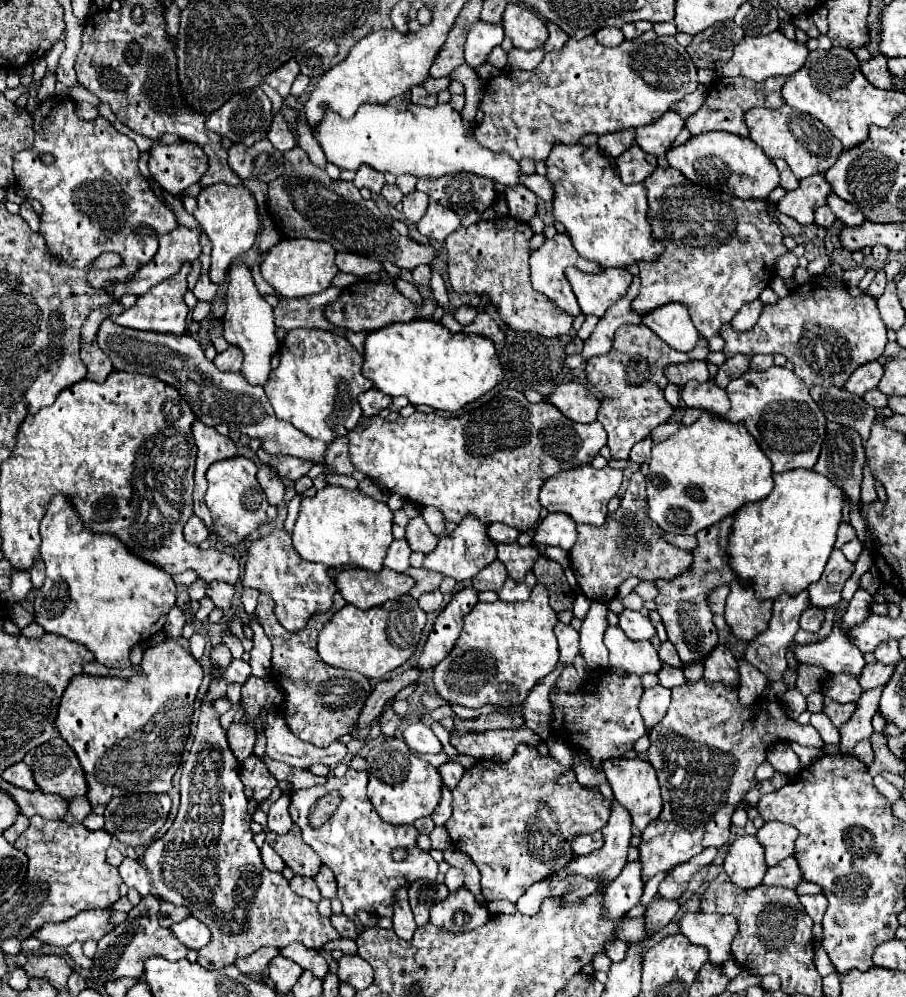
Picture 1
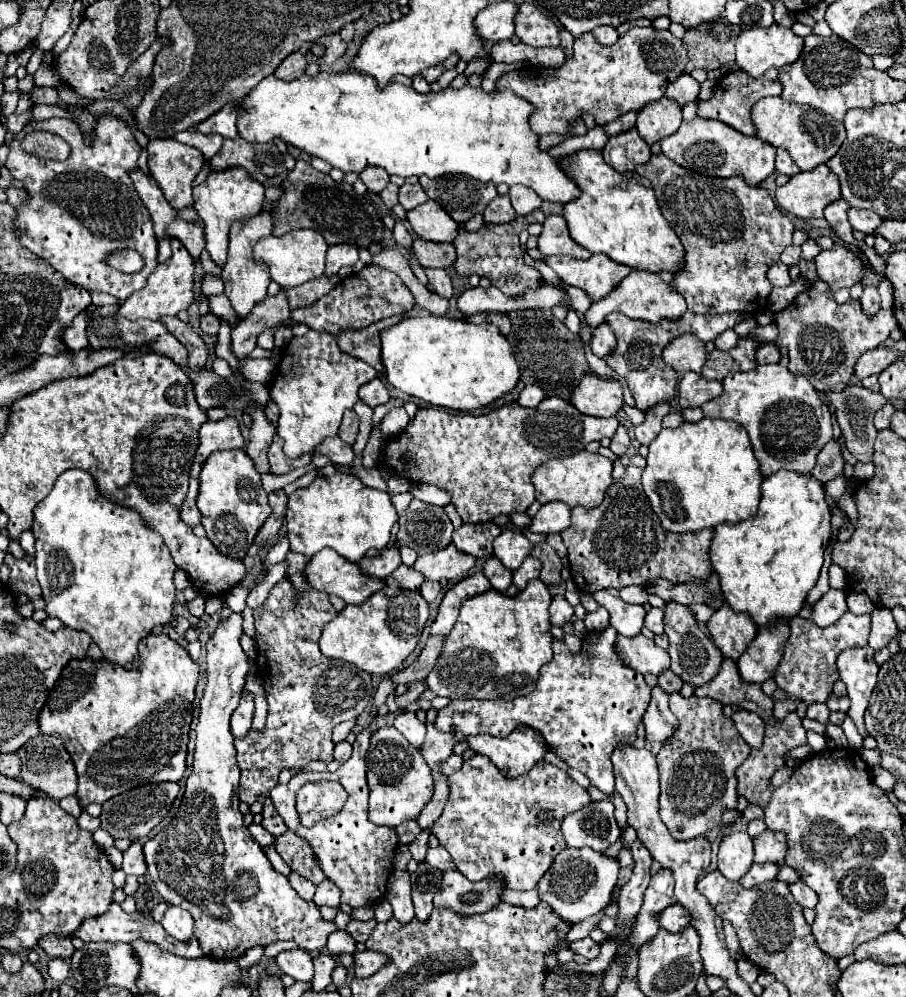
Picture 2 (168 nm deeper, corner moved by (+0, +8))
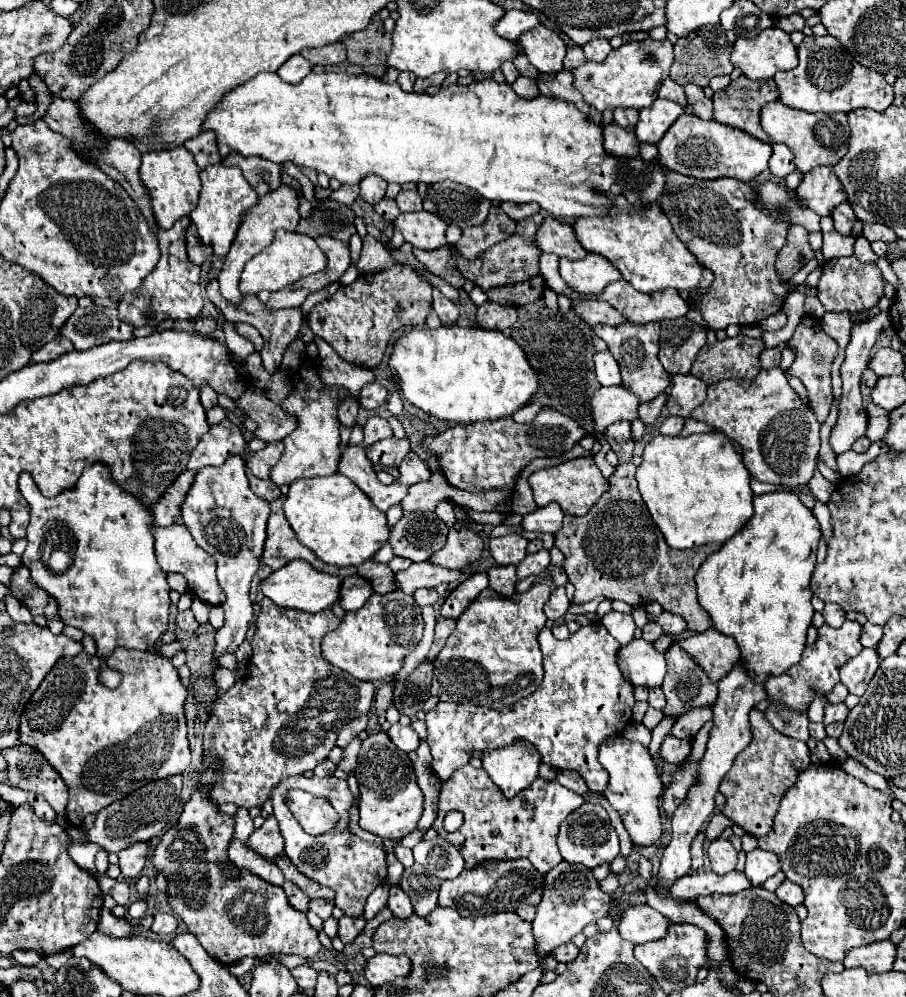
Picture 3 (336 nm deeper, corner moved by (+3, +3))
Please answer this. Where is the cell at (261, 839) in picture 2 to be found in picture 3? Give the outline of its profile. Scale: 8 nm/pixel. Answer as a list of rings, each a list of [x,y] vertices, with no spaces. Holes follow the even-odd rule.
[[[238,808],[238,810],[236,810],[236,814],[232,816],[232,820],[234,820],[234,836],[236,836],[238,840],[246,842],[246,840],[248,840],[248,836],[254,832],[252,818],[250,818],[248,810],[246,810],[246,808]]]

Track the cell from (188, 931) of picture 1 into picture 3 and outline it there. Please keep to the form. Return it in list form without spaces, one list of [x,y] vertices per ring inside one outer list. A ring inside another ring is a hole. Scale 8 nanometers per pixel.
[[[154,914],[154,924],[152,932],[158,936],[168,936],[174,934],[178,928],[178,920],[172,914]]]

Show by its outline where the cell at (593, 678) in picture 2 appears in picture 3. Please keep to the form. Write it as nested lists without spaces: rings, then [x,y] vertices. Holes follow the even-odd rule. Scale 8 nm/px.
[[[600,622],[582,626],[576,634],[570,634],[566,640],[556,640],[552,636],[550,628],[544,628],[538,634],[538,644],[544,654],[544,662],[542,662],[544,680],[532,696],[528,696],[504,710],[486,710],[480,706],[456,706],[456,704],[438,702],[426,714],[426,720],[424,720],[428,726],[426,740],[432,750],[430,770],[440,782],[446,782],[454,770],[468,764],[474,750],[504,748],[504,746],[512,744],[514,740],[522,738],[522,740],[532,742],[538,748],[544,764],[552,766],[556,770],[574,770],[586,780],[586,784],[592,792],[604,792],[604,788],[608,784],[608,774],[598,764],[598,758],[596,758],[598,746],[608,736],[620,734],[626,728],[626,724],[632,720],[632,706],[636,704],[634,694],[632,694],[634,686],[628,680],[624,680],[624,676],[620,674],[620,668],[616,664],[616,654],[618,654],[620,644],[604,630],[604,626],[600,626]]]

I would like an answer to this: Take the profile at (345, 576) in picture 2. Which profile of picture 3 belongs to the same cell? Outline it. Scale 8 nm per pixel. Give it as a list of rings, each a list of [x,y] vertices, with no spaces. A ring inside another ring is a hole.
[[[292,560],[286,566],[282,566],[280,570],[272,572],[268,578],[264,578],[260,582],[260,590],[262,590],[262,594],[266,598],[276,602],[276,606],[280,606],[280,608],[296,608],[296,610],[304,610],[304,612],[320,612],[324,608],[330,608],[338,600],[340,582],[342,582],[342,578],[318,572],[306,560]]]

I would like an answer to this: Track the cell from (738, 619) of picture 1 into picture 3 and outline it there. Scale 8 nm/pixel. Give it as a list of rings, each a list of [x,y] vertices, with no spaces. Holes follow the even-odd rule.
[[[712,628],[702,634],[680,638],[678,646],[688,652],[714,682],[724,678],[740,660],[740,648],[734,638],[728,638]]]

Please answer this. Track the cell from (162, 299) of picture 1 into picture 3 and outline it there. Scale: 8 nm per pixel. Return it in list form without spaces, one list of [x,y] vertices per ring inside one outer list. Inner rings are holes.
[[[180,218],[170,230],[158,230],[160,242],[160,260],[152,274],[144,278],[140,290],[126,292],[124,298],[118,302],[118,316],[122,322],[130,326],[158,326],[162,320],[194,320],[202,310],[202,296],[200,296],[200,266],[192,264],[186,254],[186,228],[190,226],[190,218]]]

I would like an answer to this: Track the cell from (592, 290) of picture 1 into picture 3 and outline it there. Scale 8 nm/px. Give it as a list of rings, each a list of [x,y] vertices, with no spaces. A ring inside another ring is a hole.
[[[588,252],[582,260],[560,258],[560,276],[580,294],[602,292],[610,282],[622,278],[604,256],[592,252]]]

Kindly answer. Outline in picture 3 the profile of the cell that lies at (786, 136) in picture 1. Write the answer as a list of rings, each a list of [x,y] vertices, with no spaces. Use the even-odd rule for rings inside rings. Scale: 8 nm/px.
[[[776,100],[776,102],[768,102],[768,106],[762,108],[760,122],[770,136],[770,142],[784,142],[786,146],[792,148],[796,156],[796,166],[802,172],[808,172],[816,166],[836,166],[836,162],[840,162],[844,154],[848,152],[850,128],[848,128],[848,118],[844,112],[810,114],[804,110],[784,106],[780,100]]]

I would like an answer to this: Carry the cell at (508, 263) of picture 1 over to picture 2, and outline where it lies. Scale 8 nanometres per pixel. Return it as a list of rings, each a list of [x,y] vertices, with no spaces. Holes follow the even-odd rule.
[[[537,209],[525,217],[517,217],[511,223],[483,225],[479,231],[467,231],[465,227],[461,227],[455,241],[453,241],[453,245],[457,249],[457,259],[453,265],[455,273],[463,279],[467,279],[471,275],[487,277],[493,287],[501,289],[509,297],[519,297],[519,295],[527,293],[527,289],[539,289],[541,273],[525,263],[523,251],[519,247],[519,233],[535,221],[543,223],[543,219],[545,219],[545,215]]]

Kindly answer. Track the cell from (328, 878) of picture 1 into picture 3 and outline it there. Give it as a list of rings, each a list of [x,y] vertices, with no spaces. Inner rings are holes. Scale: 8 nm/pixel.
[[[310,900],[310,910],[314,910],[322,920],[332,916],[332,908],[334,908],[334,904],[328,900]]]

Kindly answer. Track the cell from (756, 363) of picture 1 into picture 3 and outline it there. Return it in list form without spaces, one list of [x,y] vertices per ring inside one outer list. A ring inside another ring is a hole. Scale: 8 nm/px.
[[[766,348],[760,356],[760,362],[762,362],[762,368],[774,368],[774,366],[780,366],[780,360],[782,360],[782,354],[780,354],[780,348]]]

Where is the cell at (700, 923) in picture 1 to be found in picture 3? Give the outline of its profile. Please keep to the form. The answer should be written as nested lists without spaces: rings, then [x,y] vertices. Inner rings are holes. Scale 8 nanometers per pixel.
[[[648,904],[630,908],[618,924],[618,932],[624,940],[634,944],[644,944],[650,940],[660,940],[666,936],[670,920],[650,908]]]

